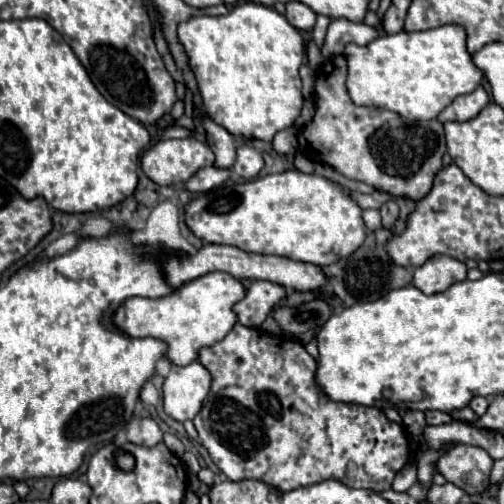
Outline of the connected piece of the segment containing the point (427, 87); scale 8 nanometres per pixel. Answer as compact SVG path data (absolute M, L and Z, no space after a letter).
M457 24L425 32L399 32L379 36L367 46L347 44L347 90L357 106L377 106L397 112L407 120L433 120L457 96L483 84L483 72L473 64L465 44L465 28Z

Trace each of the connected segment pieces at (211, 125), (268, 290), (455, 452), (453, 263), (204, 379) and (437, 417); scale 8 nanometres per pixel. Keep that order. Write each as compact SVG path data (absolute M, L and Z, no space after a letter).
M207 114L201 118L201 126L207 132L207 144L215 152L215 166L217 168L231 168L235 162L235 138L219 124L215 124Z
M257 280L249 286L247 296L235 304L235 312L239 316L239 322L247 328L259 328L269 312L285 298L287 290L281 284Z
M453 446L437 462L437 470L467 494L481 494L489 484L493 458L479 446Z
M435 256L413 272L413 286L425 294L437 294L451 284L465 280L467 268L463 262L449 256Z
M191 362L187 366L171 364L169 376L163 384L165 412L179 420L193 420L201 410L201 404L211 388L211 374L201 362Z
M439 410L425 412L425 418L427 418L427 424L447 424L447 422L451 422L451 416L447 412L439 412Z

